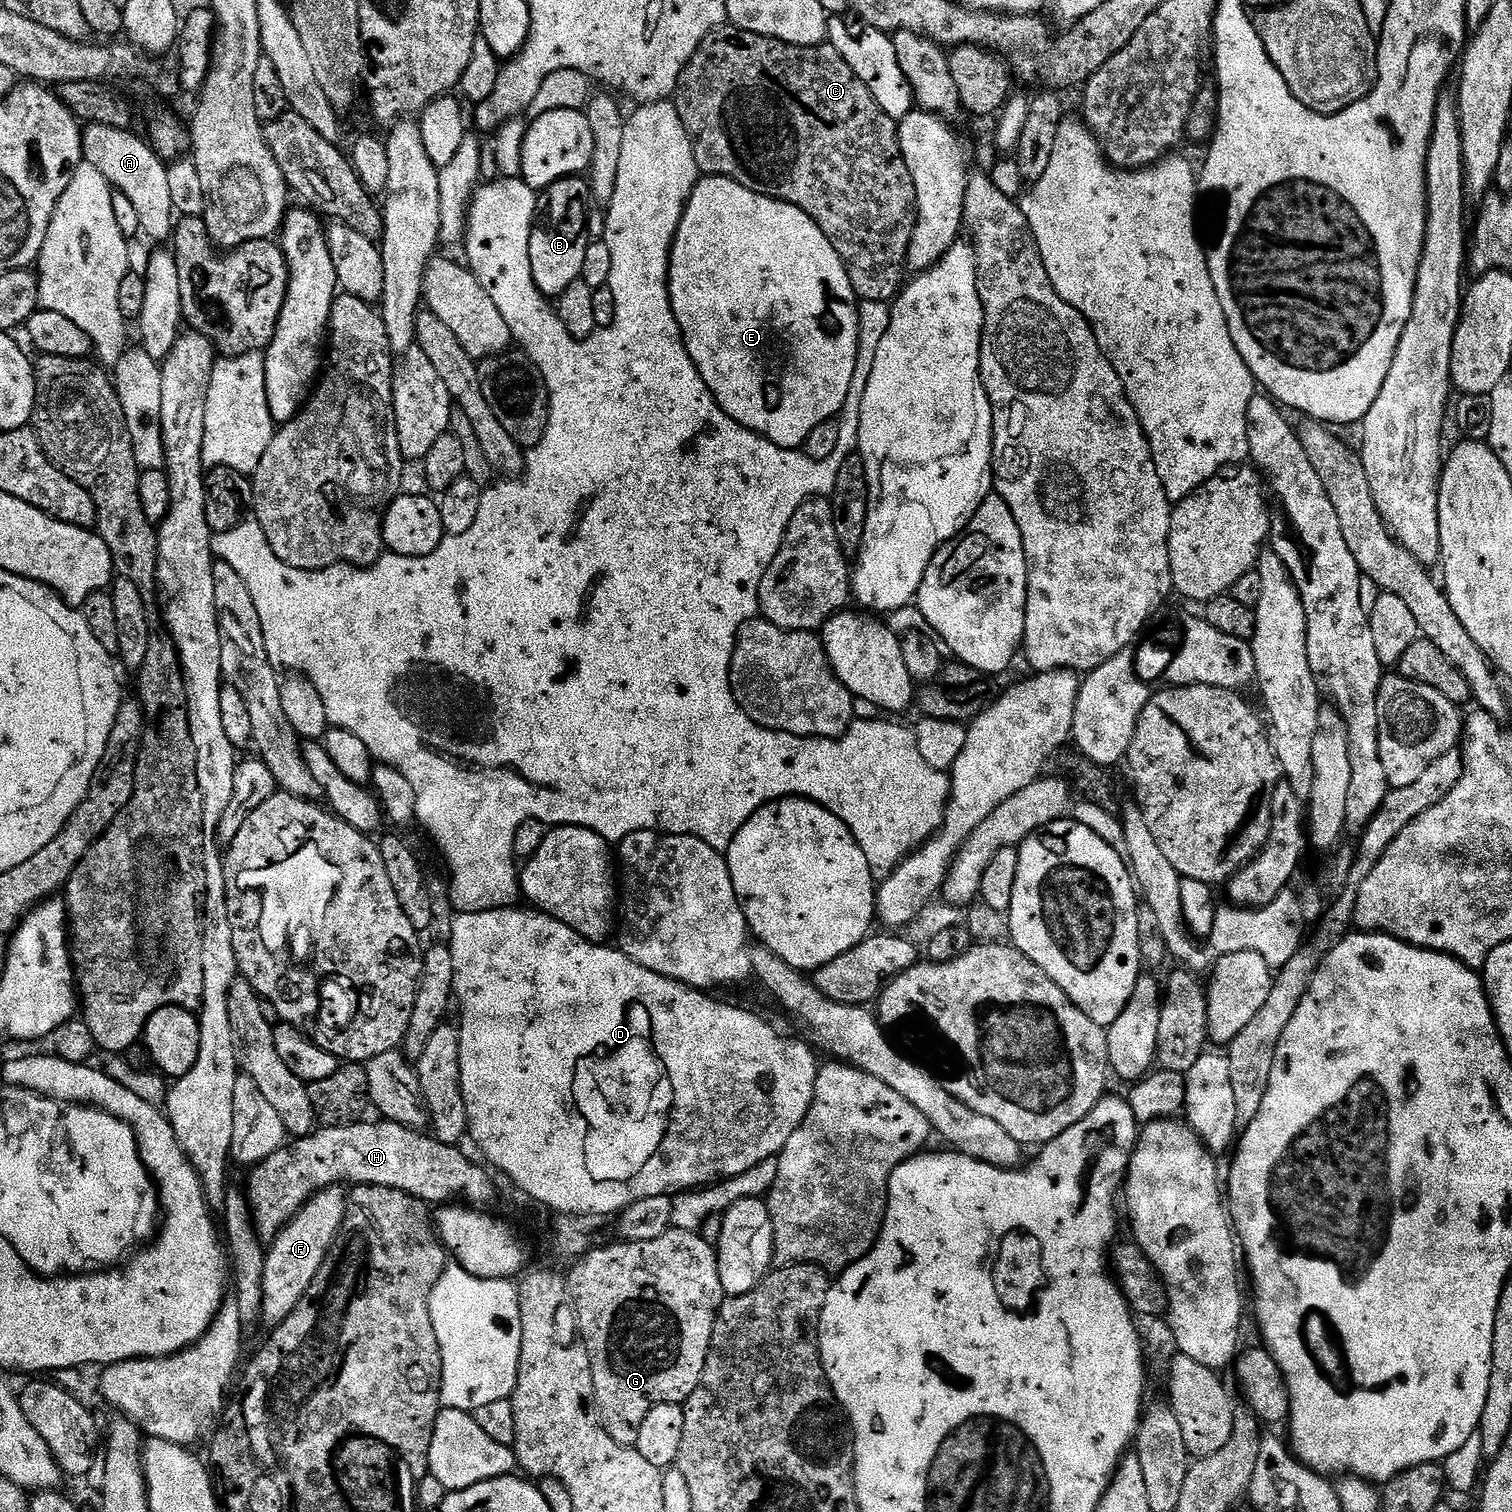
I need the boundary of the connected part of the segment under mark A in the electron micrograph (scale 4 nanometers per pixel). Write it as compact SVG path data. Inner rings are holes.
M89 124L83 129L85 163L94 166L121 195L130 198L138 211L141 231L156 239L173 235L176 211L171 201L170 178L167 163L151 145L136 136L135 131L123 128Z

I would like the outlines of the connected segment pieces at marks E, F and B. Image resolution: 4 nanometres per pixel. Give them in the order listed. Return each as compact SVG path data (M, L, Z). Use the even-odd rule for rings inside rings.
M704 176L688 200L688 205L684 208L684 218L676 232L669 268L669 292L674 318L680 324L686 350L698 374L702 374L706 386L714 394L718 406L722 406L722 410L726 410L726 414L734 418L734 422L764 436L779 448L800 450L810 434L814 434L814 430L822 426L822 422L837 419L845 411L844 403L852 392L852 383L857 383L860 366L860 304L856 288L852 285L852 275L848 273L848 268L832 245L832 240L807 214L798 210L798 206L763 196L754 190L746 190L746 186L730 178Z
M340 1186L323 1188L315 1196L309 1198L303 1210L295 1218L284 1225L282 1231L271 1241L264 1259L264 1298L262 1313L268 1326L281 1324L302 1302L302 1298L310 1290L318 1270L329 1263L328 1251L337 1247L342 1236L344 1219L348 1216L349 1197Z
M569 176L568 179L560 180L547 189L546 196L548 196L548 205L545 208L543 205L542 215L539 217L536 227L532 229L530 266L540 293L549 298L559 298L574 281L582 277L582 262L586 262L586 250L590 243L588 217L594 204L592 185L587 179L580 176Z

